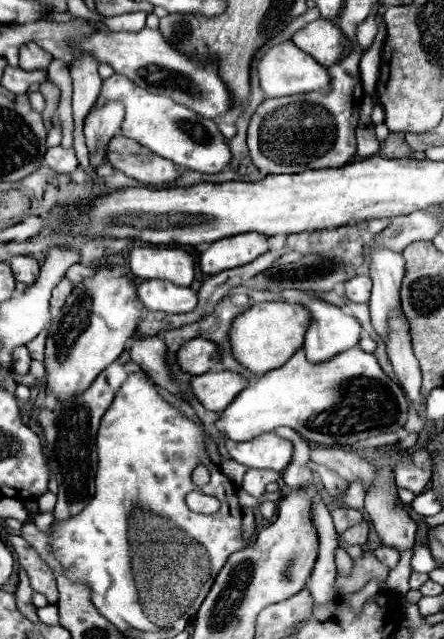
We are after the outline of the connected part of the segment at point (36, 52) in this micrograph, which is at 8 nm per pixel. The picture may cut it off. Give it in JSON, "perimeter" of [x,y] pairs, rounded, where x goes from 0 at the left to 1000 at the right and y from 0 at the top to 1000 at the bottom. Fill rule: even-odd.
{"perimeter":[[[56,67],[47,77],[43,77],[43,105],[47,108],[101,108],[110,105],[110,99],[119,95],[119,89],[97,80],[92,74],[83,74],[83,67]]]}

